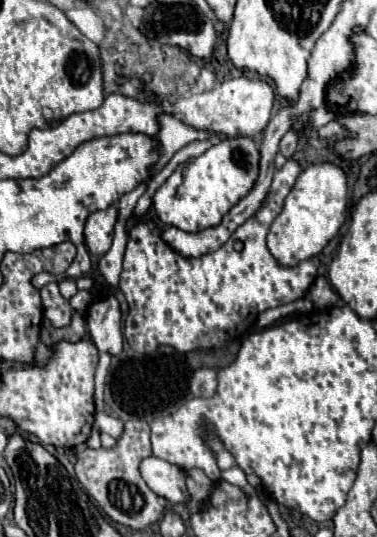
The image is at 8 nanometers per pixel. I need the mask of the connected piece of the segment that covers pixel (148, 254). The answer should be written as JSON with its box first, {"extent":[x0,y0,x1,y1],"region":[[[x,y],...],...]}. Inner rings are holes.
{"extent":[119,130,319,352],"region":[[[289,130],[279,144],[279,152],[287,158],[287,162],[275,172],[263,206],[255,216],[241,224],[219,250],[211,254],[201,258],[183,258],[165,246],[153,222],[139,222],[133,226],[119,280],[119,288],[129,304],[125,338],[133,350],[155,352],[161,344],[173,346],[179,352],[221,348],[231,338],[249,330],[263,310],[289,304],[305,296],[317,276],[319,258],[313,256],[297,266],[281,266],[265,244],[269,226],[281,212],[283,200],[301,172],[299,162],[293,158],[295,148],[297,134]]]}

